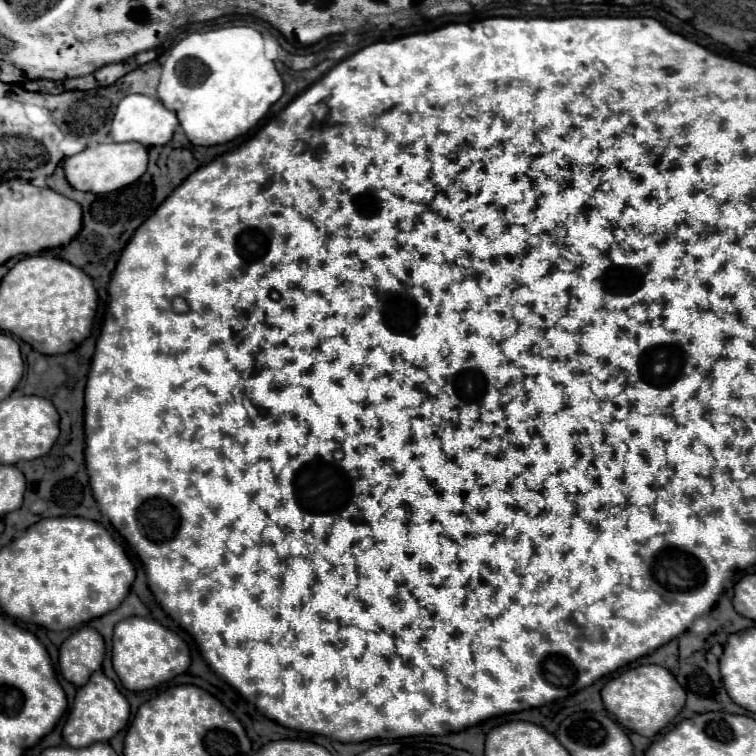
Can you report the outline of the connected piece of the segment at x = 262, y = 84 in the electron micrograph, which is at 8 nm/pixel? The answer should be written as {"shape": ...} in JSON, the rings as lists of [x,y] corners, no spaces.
{"shape":[[[227,26],[194,32],[180,40],[162,66],[158,98],[178,114],[180,126],[194,146],[232,142],[252,130],[284,92],[284,82],[266,58],[264,38],[250,26]]]}

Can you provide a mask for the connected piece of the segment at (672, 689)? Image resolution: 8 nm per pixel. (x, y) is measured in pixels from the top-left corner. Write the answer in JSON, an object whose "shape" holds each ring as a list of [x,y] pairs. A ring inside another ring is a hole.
{"shape":[[[644,664],[622,672],[620,676],[608,680],[600,694],[606,710],[614,714],[618,722],[642,736],[654,736],[666,728],[680,714],[686,702],[684,688],[680,688],[676,678],[666,668],[656,664]]]}

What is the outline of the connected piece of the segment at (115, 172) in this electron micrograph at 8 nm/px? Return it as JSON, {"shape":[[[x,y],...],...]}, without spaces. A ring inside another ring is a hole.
{"shape":[[[122,142],[122,144],[98,144],[94,148],[86,148],[84,152],[70,156],[64,160],[66,180],[84,192],[94,194],[108,194],[120,190],[124,186],[134,184],[148,168],[148,148],[136,142]]]}

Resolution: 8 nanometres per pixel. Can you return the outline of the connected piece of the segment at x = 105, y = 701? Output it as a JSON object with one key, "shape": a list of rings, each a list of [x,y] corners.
{"shape":[[[100,670],[94,672],[86,686],[82,686],[74,698],[74,706],[66,718],[62,736],[64,742],[72,748],[84,748],[92,742],[106,742],[126,728],[130,718],[130,704],[124,694],[116,688],[116,684]]]}

